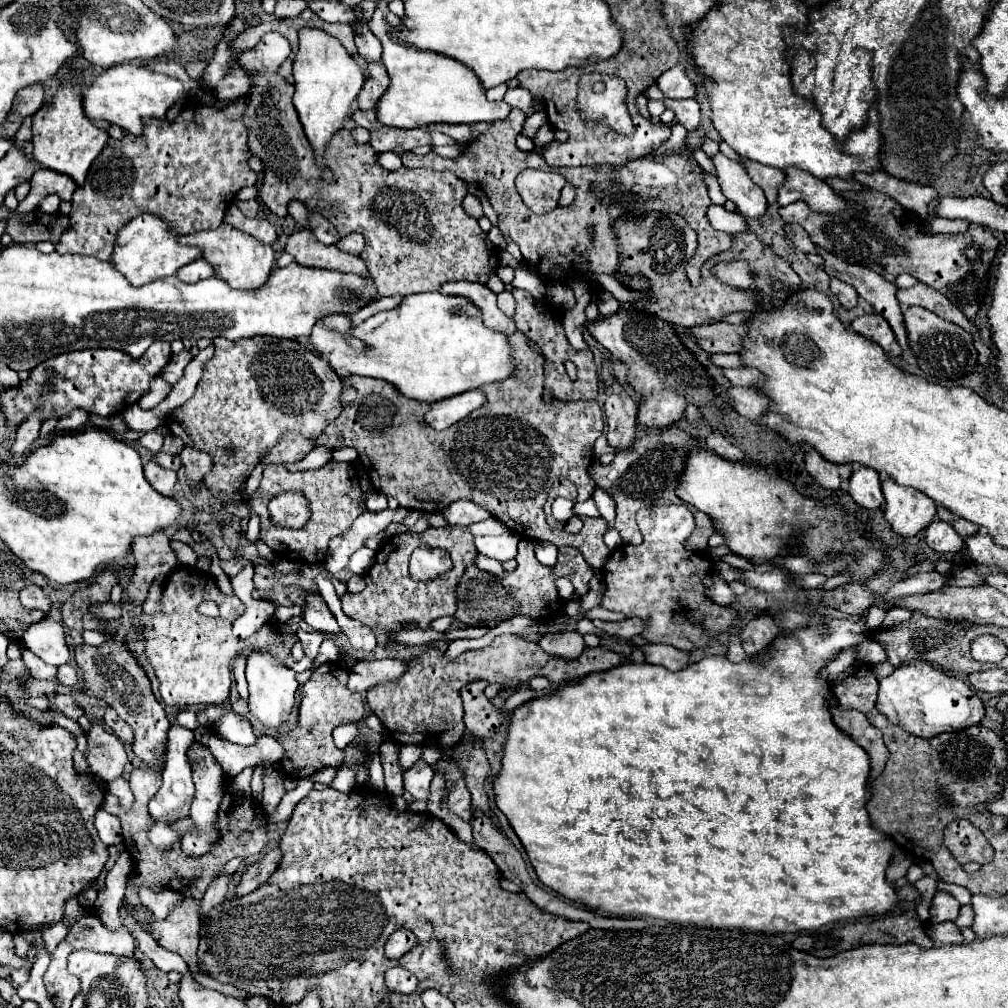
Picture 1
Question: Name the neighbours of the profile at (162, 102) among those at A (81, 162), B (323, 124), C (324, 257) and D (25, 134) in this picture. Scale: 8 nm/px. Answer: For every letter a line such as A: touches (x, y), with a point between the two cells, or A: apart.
A: touches (83, 107)
B: apart
C: apart
D: apart

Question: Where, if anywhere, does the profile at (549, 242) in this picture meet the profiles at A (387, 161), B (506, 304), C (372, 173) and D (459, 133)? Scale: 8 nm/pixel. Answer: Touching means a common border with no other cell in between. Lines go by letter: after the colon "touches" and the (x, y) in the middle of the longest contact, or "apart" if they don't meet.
A: touches (401, 160)
B: apart
C: touches (438, 170)
D: touches (478, 136)

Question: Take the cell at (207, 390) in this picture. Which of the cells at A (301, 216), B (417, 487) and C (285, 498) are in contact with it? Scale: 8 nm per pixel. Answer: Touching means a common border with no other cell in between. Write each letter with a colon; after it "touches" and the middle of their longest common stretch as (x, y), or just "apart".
A: apart
B: touches (304, 435)
C: apart

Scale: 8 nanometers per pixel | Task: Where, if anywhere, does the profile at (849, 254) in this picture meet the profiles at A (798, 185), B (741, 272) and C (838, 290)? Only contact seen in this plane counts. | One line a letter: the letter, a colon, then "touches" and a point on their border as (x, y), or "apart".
A: touches (817, 210)
B: apart
C: apart

